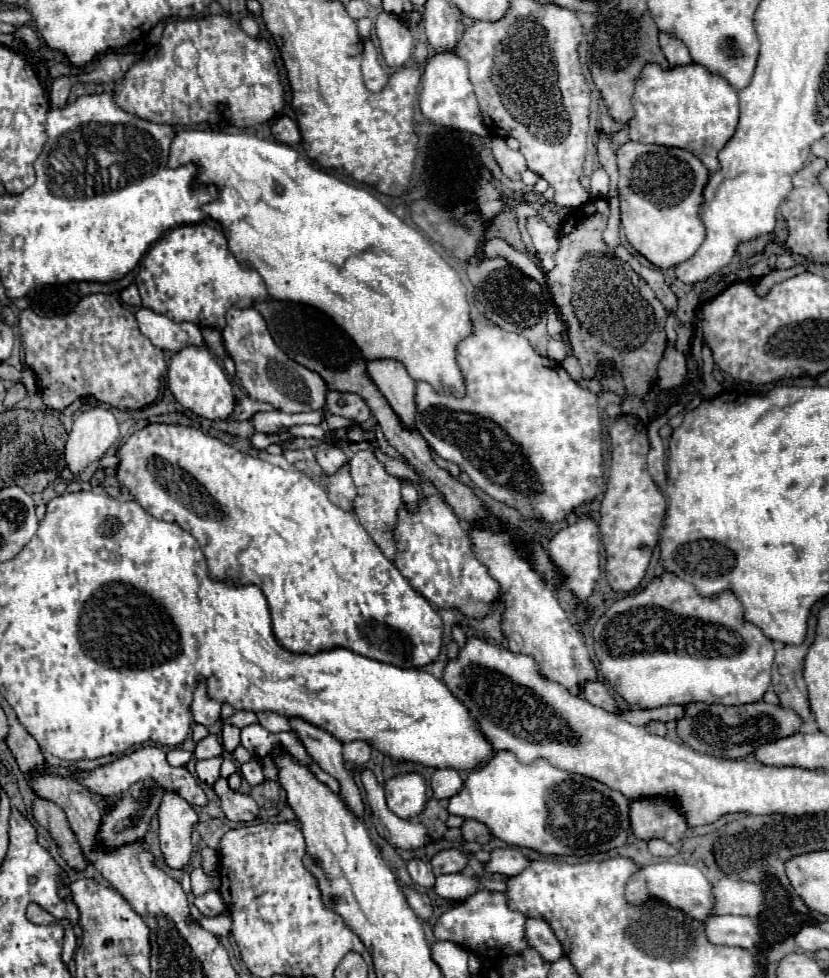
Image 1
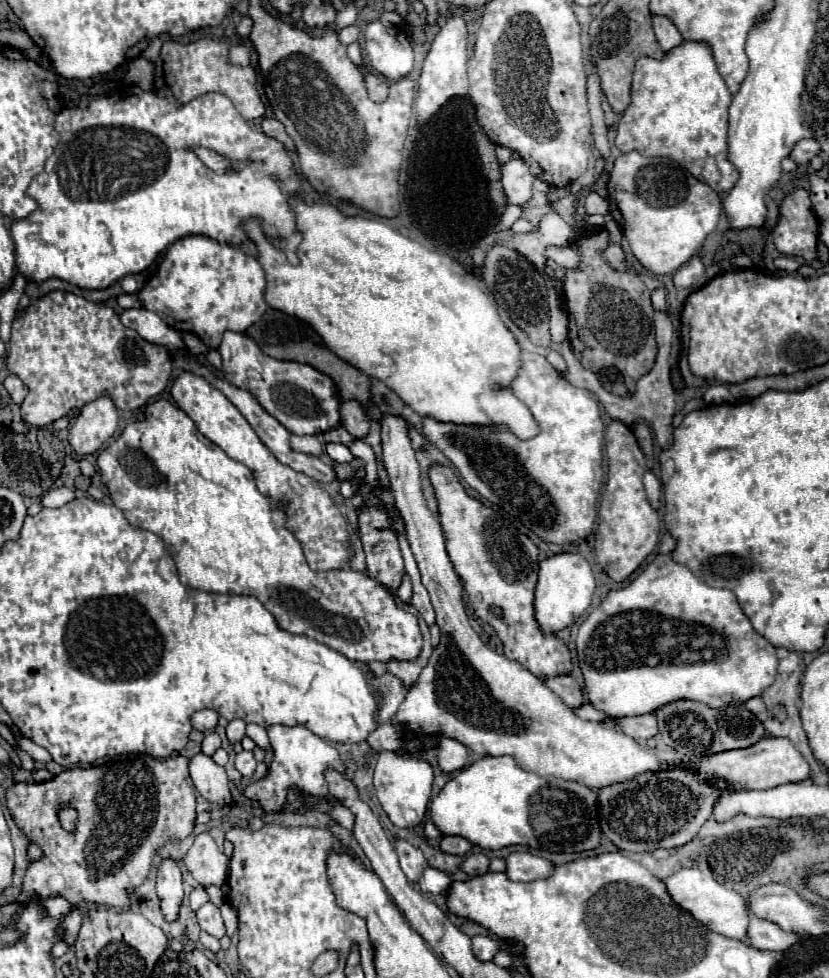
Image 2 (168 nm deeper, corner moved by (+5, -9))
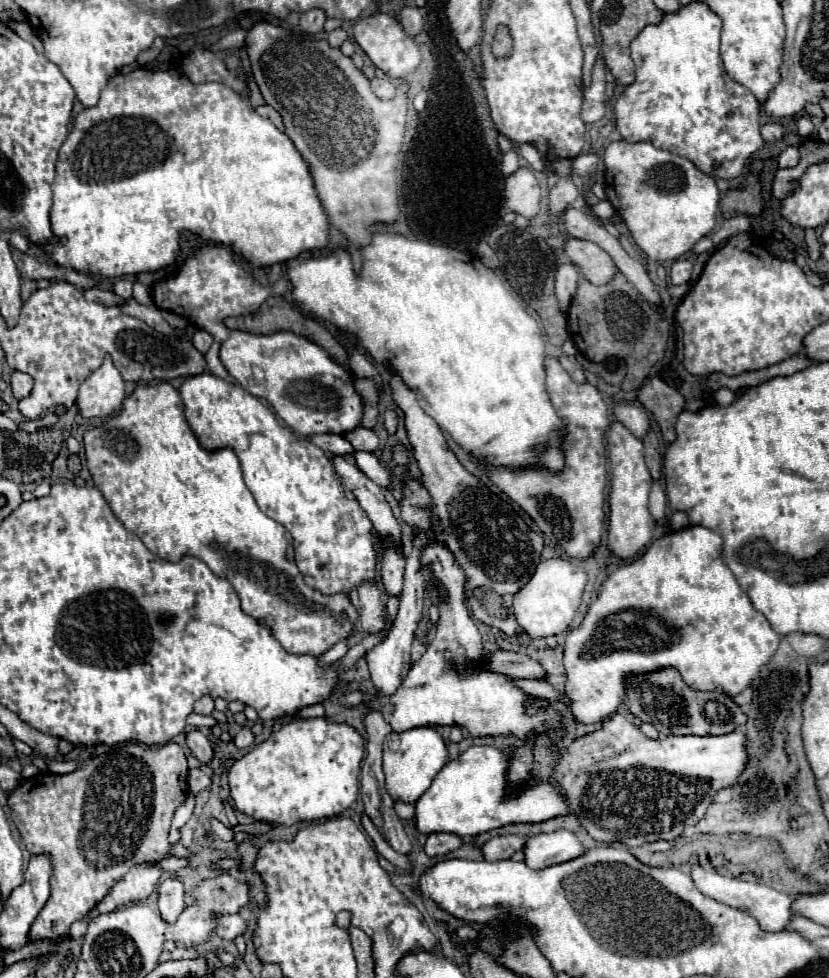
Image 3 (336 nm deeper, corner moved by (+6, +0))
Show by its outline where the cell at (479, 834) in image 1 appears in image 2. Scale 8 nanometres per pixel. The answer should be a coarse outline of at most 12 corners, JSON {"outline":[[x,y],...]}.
{"outline":[[443,837],[441,851],[465,855],[471,843],[463,837]]}

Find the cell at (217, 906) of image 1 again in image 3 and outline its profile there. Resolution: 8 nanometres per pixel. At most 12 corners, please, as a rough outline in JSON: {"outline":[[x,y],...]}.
{"outline":[[218,914],[216,934],[234,940],[244,932],[238,914]]}

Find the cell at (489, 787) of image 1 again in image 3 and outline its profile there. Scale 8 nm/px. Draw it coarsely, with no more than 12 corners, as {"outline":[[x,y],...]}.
{"outline":[[470,746],[416,802],[416,828],[472,838],[572,814],[556,782],[512,794],[510,754]]}

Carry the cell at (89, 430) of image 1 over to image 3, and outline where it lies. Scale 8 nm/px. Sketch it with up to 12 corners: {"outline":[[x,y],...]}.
{"outline":[[110,356],[80,386],[82,418],[108,418],[124,400]]}

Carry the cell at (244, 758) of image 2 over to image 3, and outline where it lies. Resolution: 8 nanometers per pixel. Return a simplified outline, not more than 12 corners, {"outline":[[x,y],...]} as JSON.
{"outline":[[248,726],[234,736],[238,750],[250,748],[254,736]]}

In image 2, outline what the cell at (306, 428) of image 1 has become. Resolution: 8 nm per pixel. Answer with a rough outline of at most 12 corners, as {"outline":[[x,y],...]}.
{"outline":[[341,443],[325,445],[327,453],[337,463],[355,459],[349,447]]}

